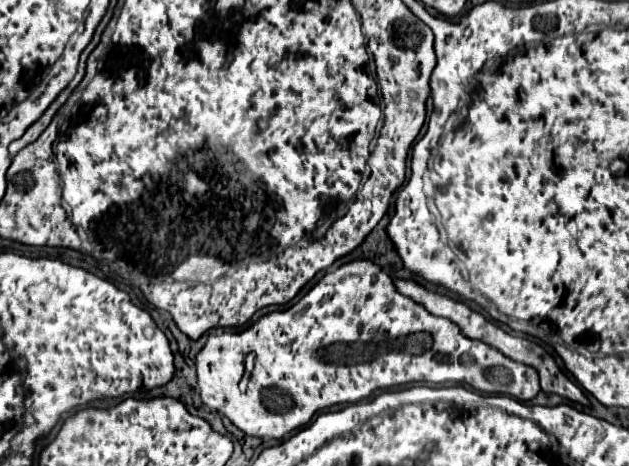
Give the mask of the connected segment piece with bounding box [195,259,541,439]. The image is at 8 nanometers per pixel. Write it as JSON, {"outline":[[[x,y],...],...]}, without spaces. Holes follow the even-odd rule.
{"outline":[[[369,259],[349,261],[337,271],[325,273],[295,305],[283,311],[271,311],[241,331],[211,331],[205,347],[197,353],[195,365],[201,401],[231,419],[245,435],[269,439],[281,439],[293,429],[307,425],[319,409],[339,403],[355,403],[367,399],[377,389],[413,381],[435,385],[467,383],[481,393],[513,395],[517,399],[531,399],[541,389],[539,373],[533,367],[509,359],[483,341],[465,337],[453,321],[429,315],[421,303],[401,295],[391,277]],[[247,351],[255,353],[255,367],[247,391],[243,393],[239,391],[239,379],[243,375],[243,357]]]}

